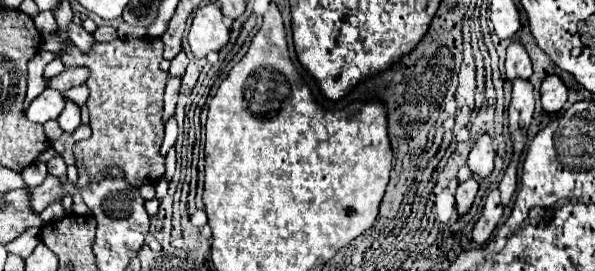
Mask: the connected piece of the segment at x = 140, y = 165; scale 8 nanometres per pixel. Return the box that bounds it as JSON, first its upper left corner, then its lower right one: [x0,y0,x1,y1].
[28,39,166,213]

